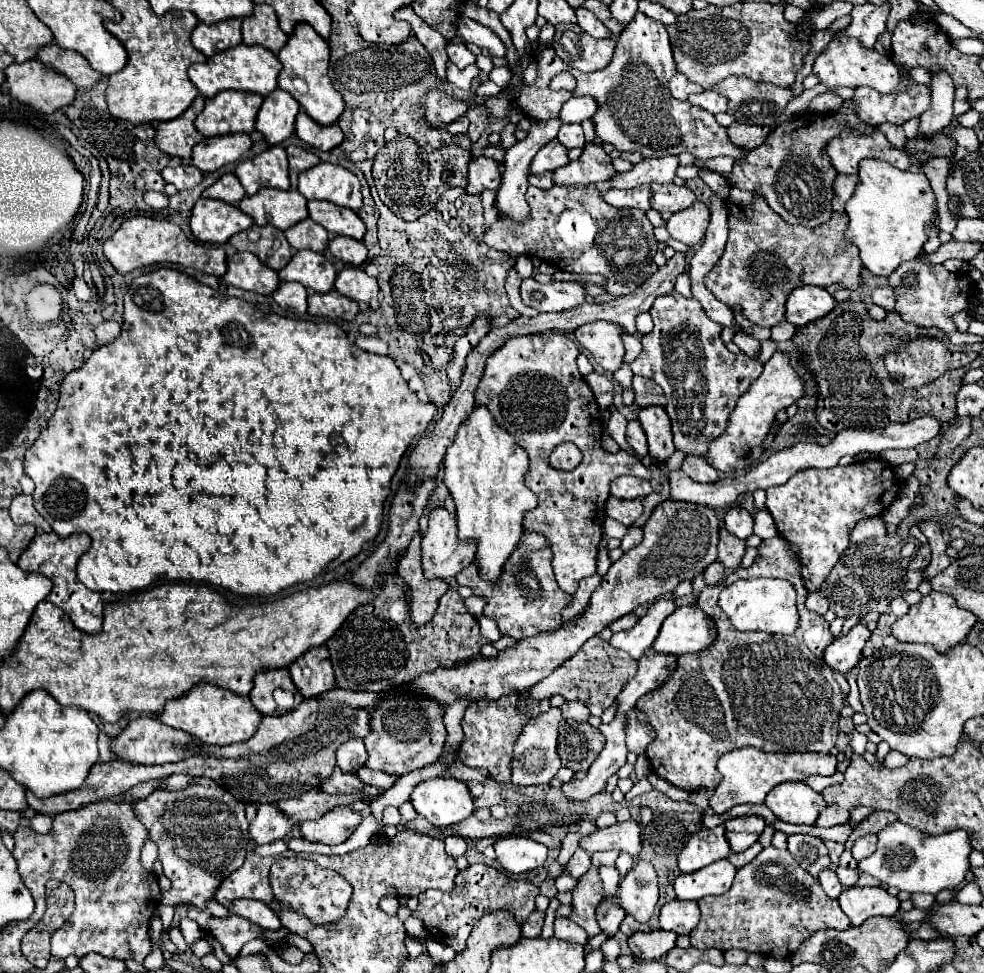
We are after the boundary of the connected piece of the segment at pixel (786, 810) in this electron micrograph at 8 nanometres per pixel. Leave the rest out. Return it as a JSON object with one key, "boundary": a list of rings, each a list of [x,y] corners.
{"boundary":[[[782,783],[766,795],[766,807],[780,821],[794,825],[812,825],[824,805],[824,797],[806,783]]]}

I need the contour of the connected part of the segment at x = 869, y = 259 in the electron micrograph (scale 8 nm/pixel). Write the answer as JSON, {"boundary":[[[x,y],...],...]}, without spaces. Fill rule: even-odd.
{"boundary":[[[862,159],[858,177],[858,187],[844,207],[850,217],[844,237],[846,243],[858,247],[860,259],[870,273],[888,277],[898,269],[898,265],[912,261],[918,253],[922,253],[922,245],[926,243],[924,227],[934,221],[936,197],[924,173],[900,171],[884,161]]]}

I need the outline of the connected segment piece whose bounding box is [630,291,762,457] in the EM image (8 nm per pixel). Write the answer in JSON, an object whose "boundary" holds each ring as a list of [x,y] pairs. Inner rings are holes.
{"boundary":[[[672,291],[670,295],[662,295],[656,299],[656,303],[650,309],[654,331],[642,337],[642,353],[636,357],[636,361],[630,365],[636,375],[648,377],[654,383],[658,383],[668,399],[666,411],[672,421],[672,433],[676,449],[684,451],[686,455],[700,455],[704,457],[708,451],[708,445],[720,437],[726,431],[728,417],[732,409],[736,407],[736,401],[740,395],[748,391],[748,387],[760,377],[762,363],[748,359],[744,353],[734,355],[726,349],[726,345],[720,339],[720,333],[724,325],[712,321],[706,311],[700,307],[698,299],[688,299],[680,295],[678,291]]]}

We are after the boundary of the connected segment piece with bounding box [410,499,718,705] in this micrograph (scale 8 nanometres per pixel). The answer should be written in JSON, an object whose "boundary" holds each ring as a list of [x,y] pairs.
{"boundary":[[[666,499],[654,507],[646,525],[642,527],[644,539],[634,549],[626,551],[604,575],[600,589],[592,595],[586,613],[576,623],[562,623],[560,629],[536,637],[518,641],[514,649],[500,651],[498,657],[486,659],[478,657],[452,671],[434,671],[432,675],[420,675],[410,683],[414,693],[428,695],[442,705],[450,705],[458,697],[476,701],[480,697],[498,699],[512,691],[526,691],[544,677],[548,677],[564,659],[570,659],[580,645],[584,645],[592,635],[598,635],[608,623],[630,613],[638,605],[650,605],[652,601],[670,595],[678,583],[692,581],[710,563],[716,561],[716,539],[718,539],[718,517],[712,507],[672,501]]]}

